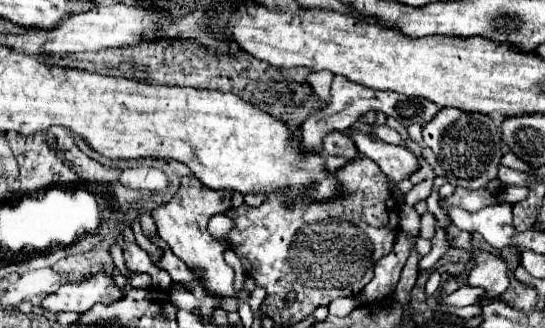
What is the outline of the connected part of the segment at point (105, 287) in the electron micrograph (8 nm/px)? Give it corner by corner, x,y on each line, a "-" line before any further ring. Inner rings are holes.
96,274
84,282
70,282
58,288
58,292
46,296
42,306
52,312
88,312
94,304
110,304
118,298
118,290
104,274

